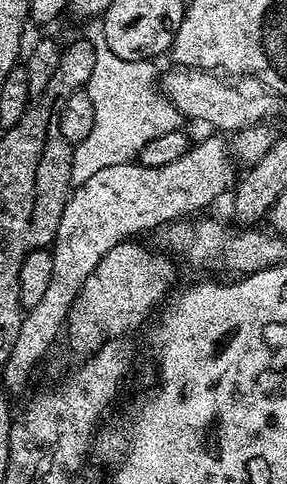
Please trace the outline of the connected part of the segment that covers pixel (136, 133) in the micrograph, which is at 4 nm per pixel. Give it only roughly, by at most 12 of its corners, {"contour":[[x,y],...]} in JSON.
{"contour":[[102,20],[85,40],[93,127],[71,150],[72,186],[134,162],[180,128],[151,61],[109,51]]}

